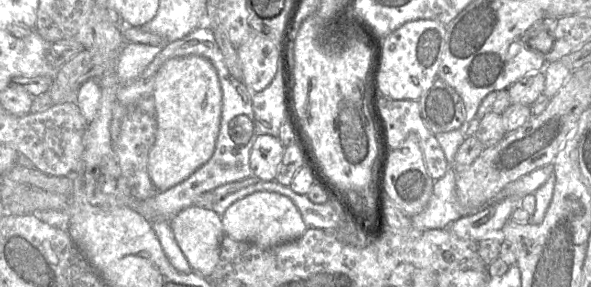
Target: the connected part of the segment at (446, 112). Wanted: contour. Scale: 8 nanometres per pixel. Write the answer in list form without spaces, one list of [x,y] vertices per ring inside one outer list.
[[[437,77],[418,99],[424,125],[434,134],[459,130],[464,123],[464,102],[458,92]]]

